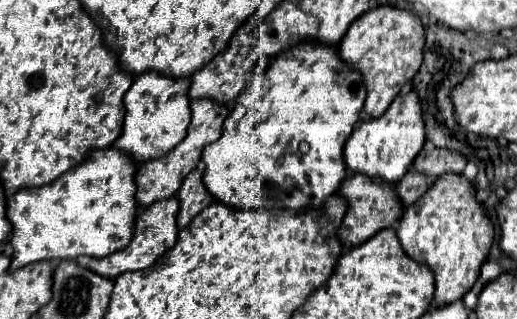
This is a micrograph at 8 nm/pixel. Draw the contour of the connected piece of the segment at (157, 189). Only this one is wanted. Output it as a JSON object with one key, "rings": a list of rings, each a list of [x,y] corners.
{"rings":[[[192,101],[192,123],[188,127],[188,135],[182,143],[178,143],[170,153],[166,153],[160,159],[152,159],[140,165],[138,173],[136,173],[136,199],[142,207],[152,205],[158,199],[168,199],[172,195],[176,195],[176,191],[180,189],[184,177],[198,165],[200,157],[202,157],[202,149],[210,143],[214,143],[220,133],[222,133],[222,123],[228,117],[230,109],[228,105],[214,105],[214,101]]]}

